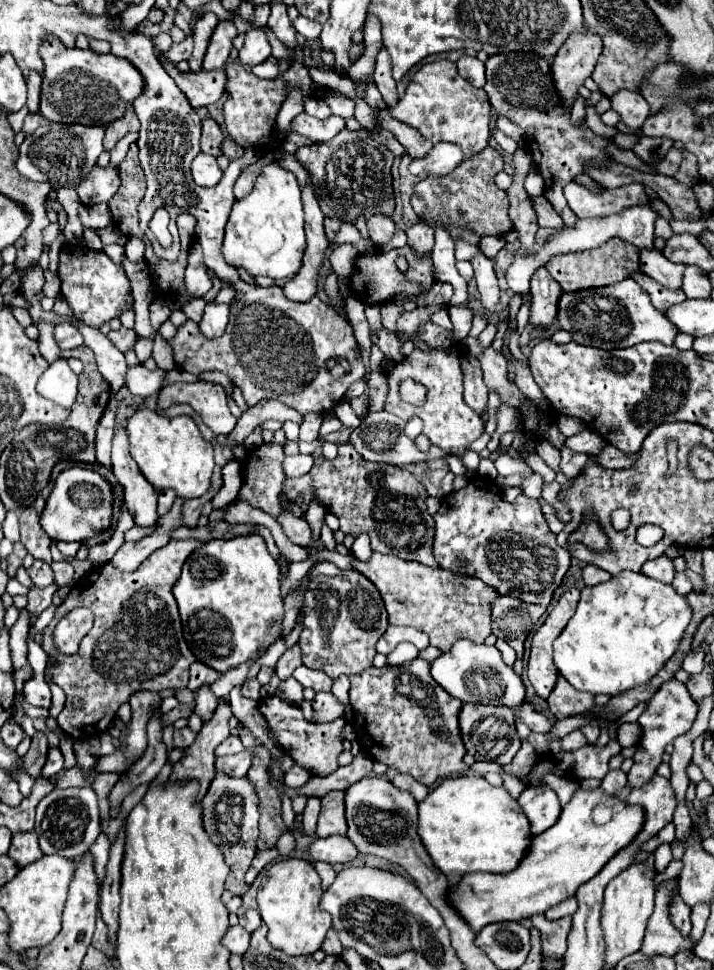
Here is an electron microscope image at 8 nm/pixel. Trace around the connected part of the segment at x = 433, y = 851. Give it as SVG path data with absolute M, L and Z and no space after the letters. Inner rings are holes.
M463 775L449 777L437 785L425 801L419 803L419 837L431 855L435 867L447 875L451 883L459 881L467 873L507 873L513 871L527 855L531 845L531 827L519 807L519 803L505 791L505 787L493 787L483 777Z

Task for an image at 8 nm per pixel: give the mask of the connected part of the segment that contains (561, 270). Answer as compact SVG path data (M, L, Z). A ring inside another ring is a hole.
M611 239L597 249L553 257L545 265L545 269L567 293L579 291L579 289L591 289L591 287L607 287L607 285L613 285L617 281L631 277L631 273L637 273L641 269L639 267L639 249L631 243L621 241L621 239Z

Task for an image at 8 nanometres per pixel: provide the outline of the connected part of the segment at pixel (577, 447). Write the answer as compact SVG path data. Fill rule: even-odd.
M583 429L581 433L569 437L565 445L567 445L571 451L575 451L575 453L597 455L597 453L605 447L605 441L603 441L597 433L593 433L591 429Z

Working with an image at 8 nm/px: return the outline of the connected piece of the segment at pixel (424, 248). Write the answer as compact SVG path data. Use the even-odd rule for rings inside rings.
M417 221L407 227L407 243L417 251L417 253L431 253L433 249L433 227L427 221Z

